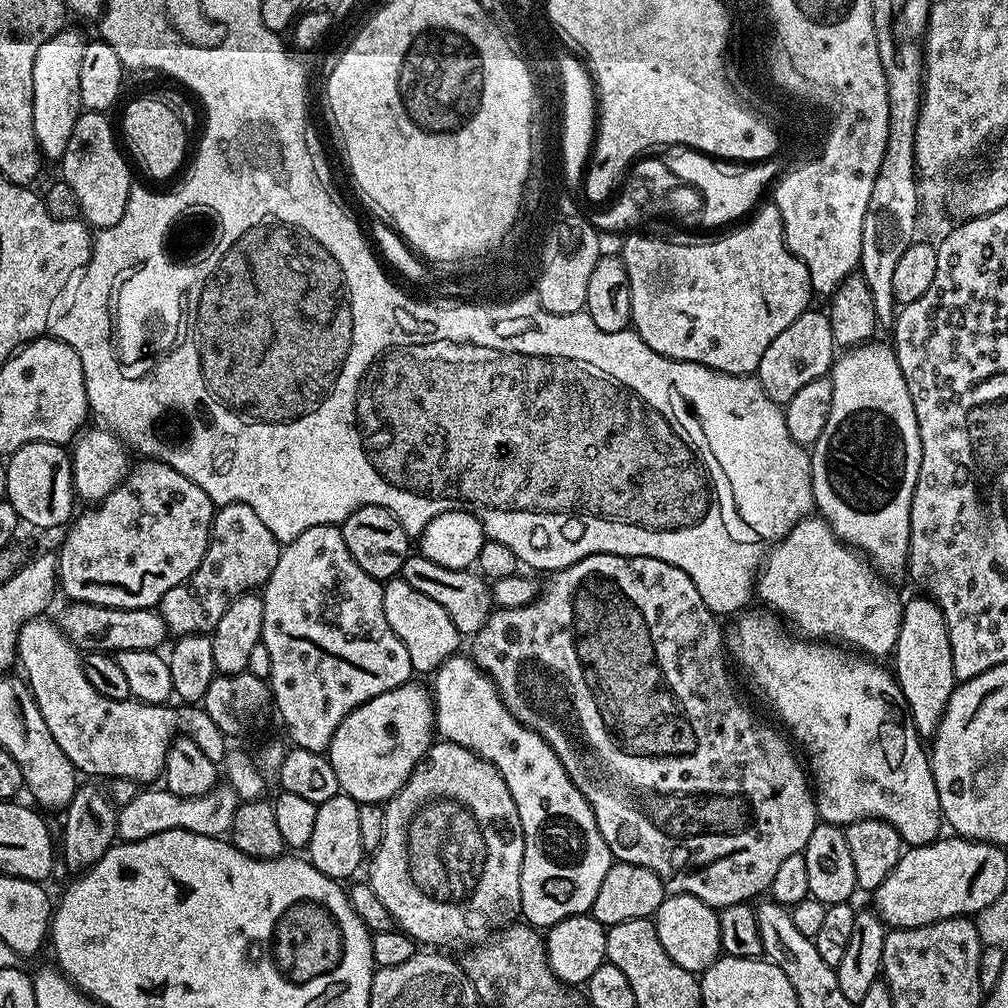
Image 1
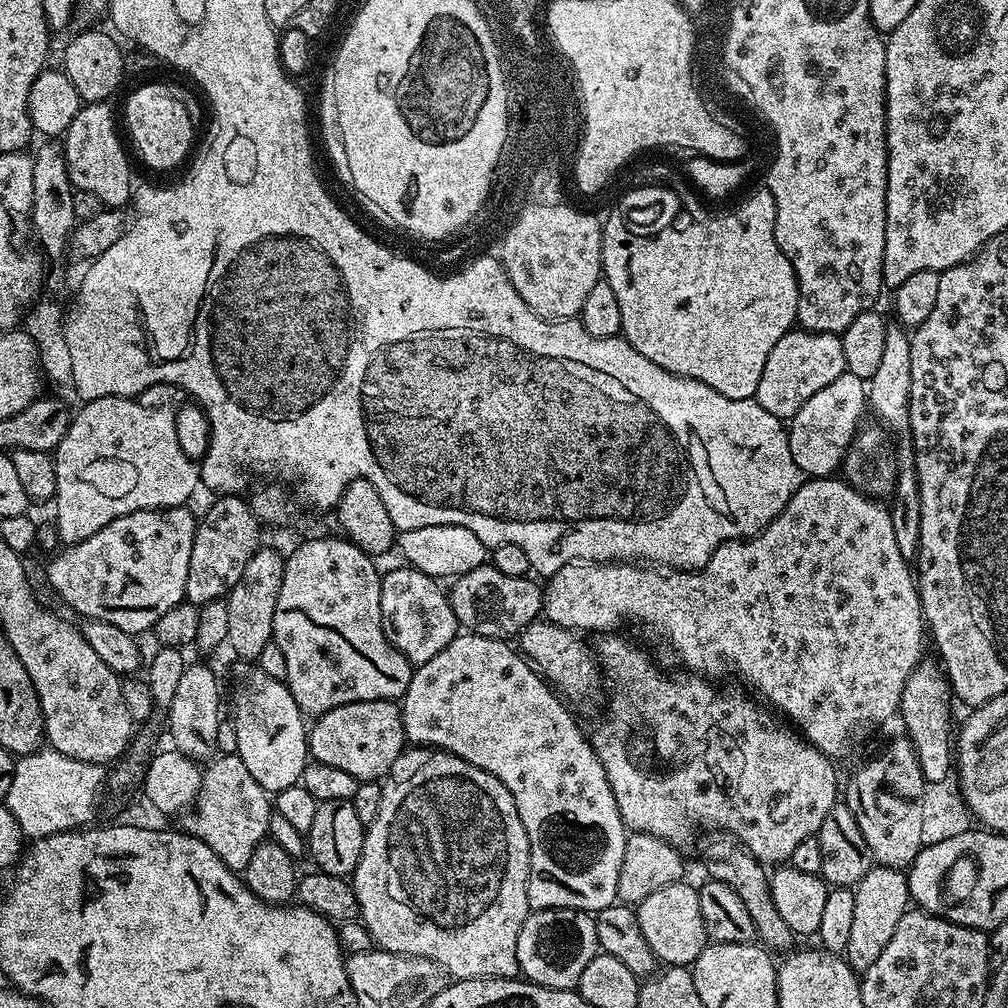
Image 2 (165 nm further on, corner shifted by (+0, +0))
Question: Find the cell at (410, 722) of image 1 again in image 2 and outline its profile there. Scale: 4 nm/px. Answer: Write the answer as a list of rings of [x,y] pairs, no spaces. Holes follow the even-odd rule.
[[[363,700],[338,706],[311,725],[308,750],[317,764],[338,766],[357,782],[380,782],[391,772],[400,753],[405,751],[401,705],[395,700]]]

